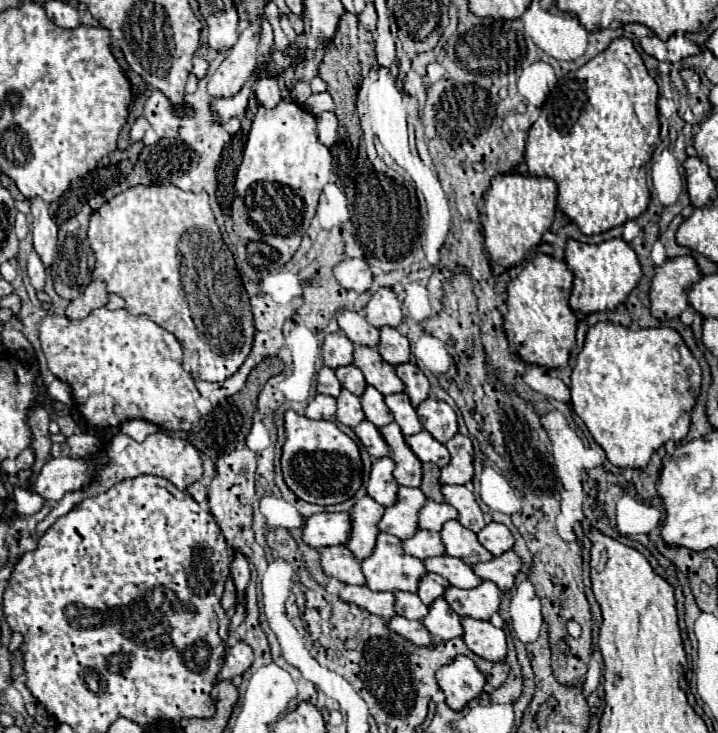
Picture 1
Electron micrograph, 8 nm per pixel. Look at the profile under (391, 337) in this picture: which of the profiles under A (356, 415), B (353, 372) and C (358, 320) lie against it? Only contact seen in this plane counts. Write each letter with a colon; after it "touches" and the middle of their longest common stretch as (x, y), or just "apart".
A: apart
B: apart
C: touches (379, 338)

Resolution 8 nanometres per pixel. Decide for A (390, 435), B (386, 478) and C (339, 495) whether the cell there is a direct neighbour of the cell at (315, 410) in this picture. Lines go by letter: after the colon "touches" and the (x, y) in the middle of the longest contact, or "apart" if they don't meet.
A: apart
B: apart
C: touches (317, 419)

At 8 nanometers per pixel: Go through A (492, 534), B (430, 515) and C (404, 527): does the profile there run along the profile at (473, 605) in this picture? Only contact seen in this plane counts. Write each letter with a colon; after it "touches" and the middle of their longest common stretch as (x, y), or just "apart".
A: apart
B: apart
C: apart

